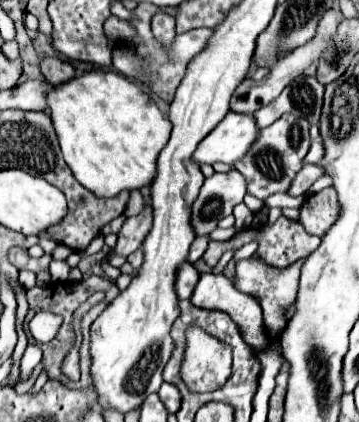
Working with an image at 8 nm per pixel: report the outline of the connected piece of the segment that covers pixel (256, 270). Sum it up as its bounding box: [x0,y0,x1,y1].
[236,256,306,338]

